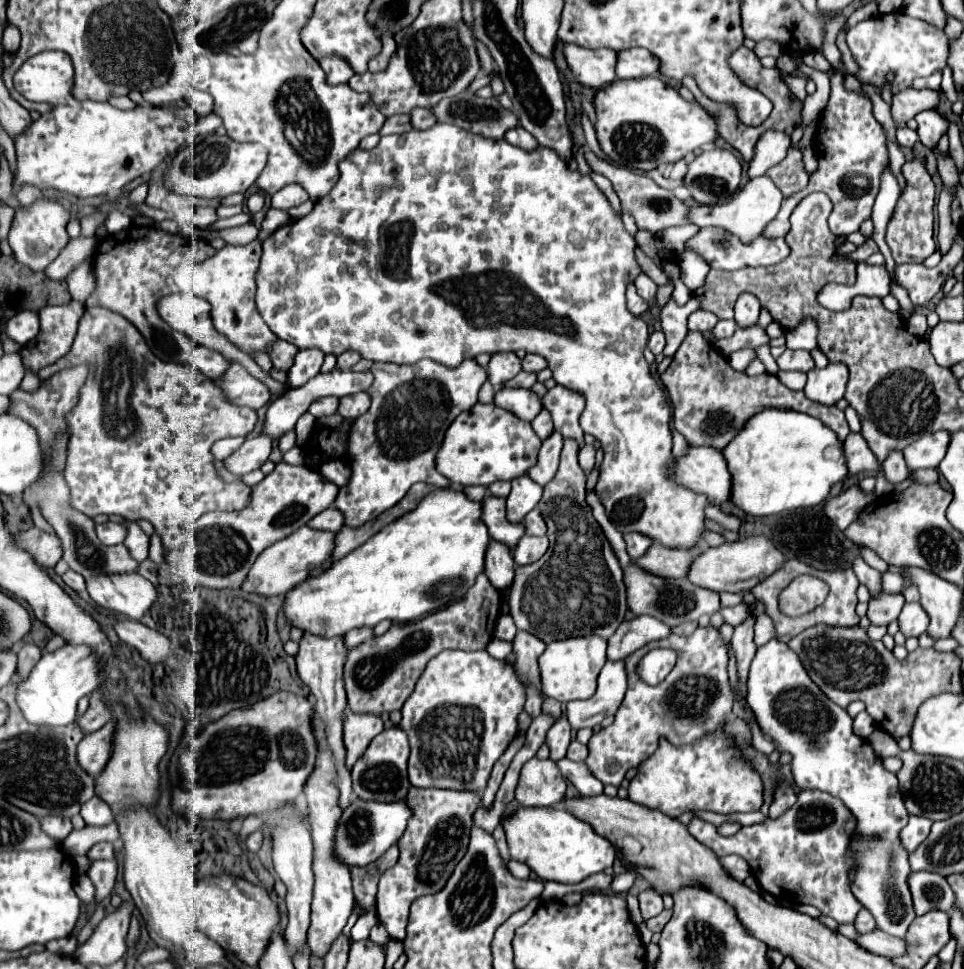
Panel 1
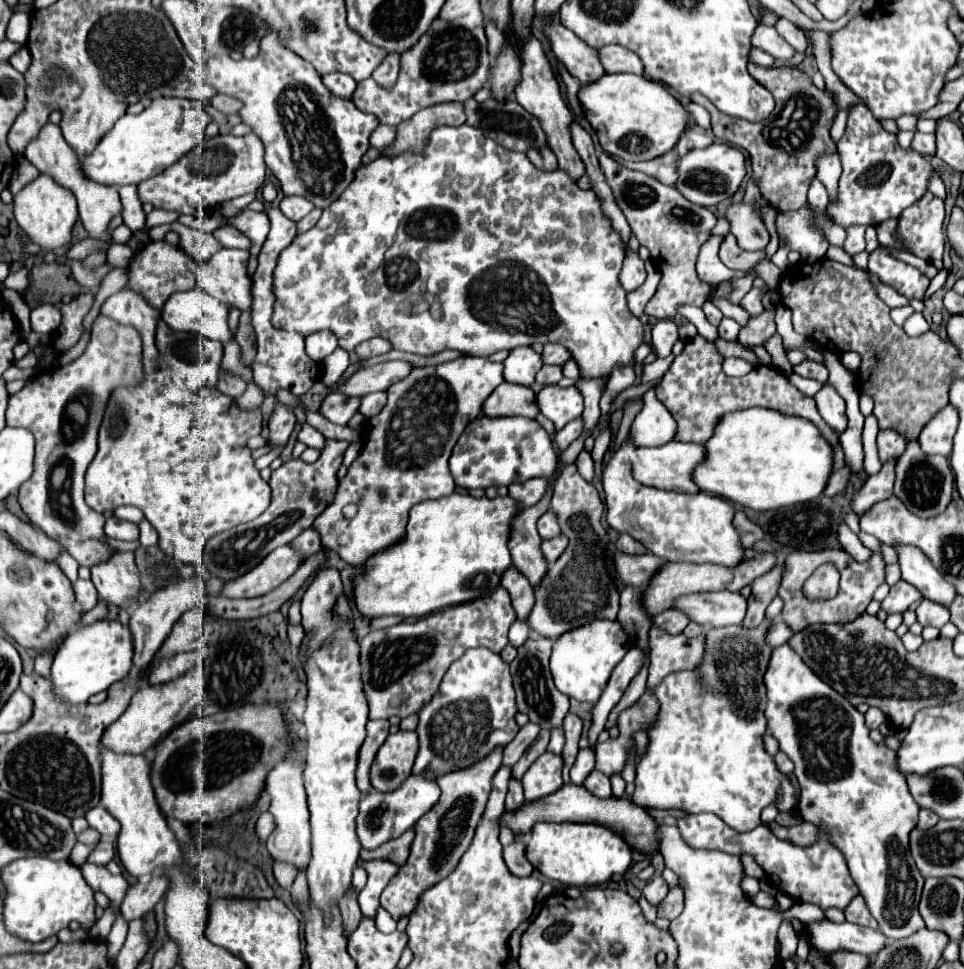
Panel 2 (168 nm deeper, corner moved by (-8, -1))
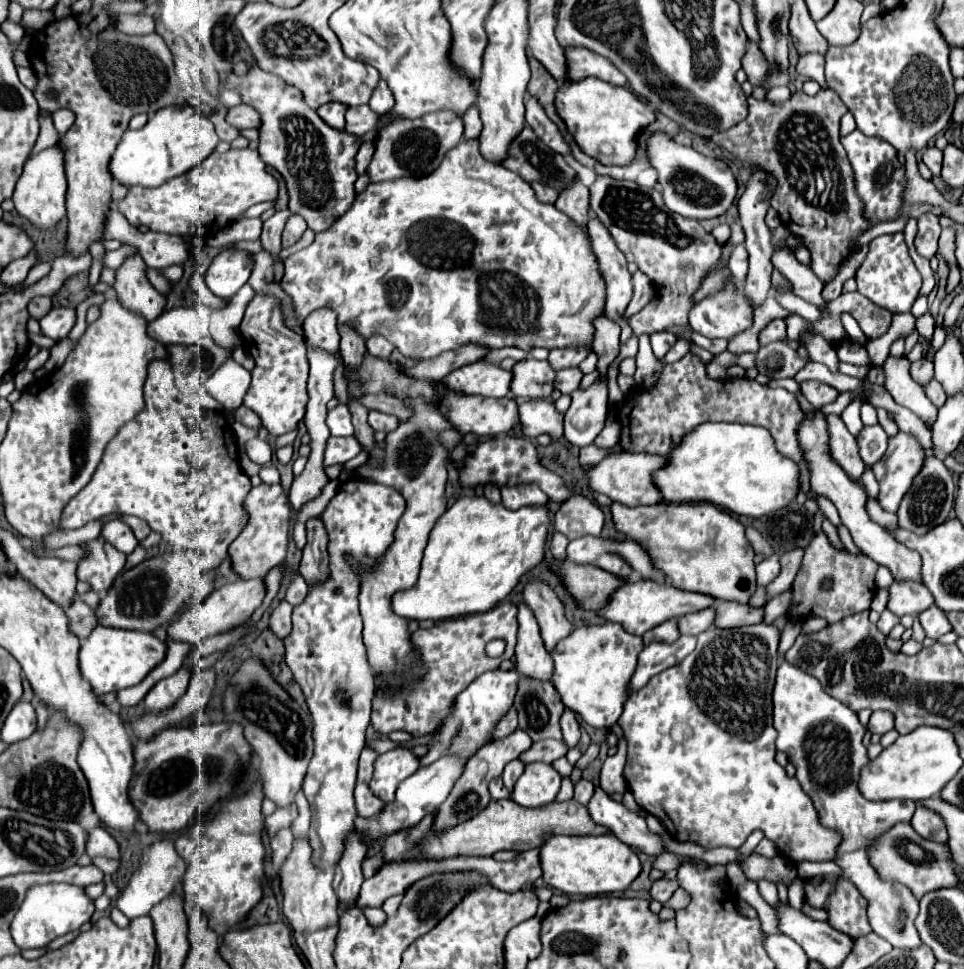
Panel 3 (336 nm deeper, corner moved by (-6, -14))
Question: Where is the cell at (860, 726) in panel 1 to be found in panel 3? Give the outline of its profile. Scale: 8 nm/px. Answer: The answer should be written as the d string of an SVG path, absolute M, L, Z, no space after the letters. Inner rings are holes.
M873 712L871 714L871 720L867 724L867 730L871 734L885 734L891 728L893 728L893 716L891 716L891 712Z

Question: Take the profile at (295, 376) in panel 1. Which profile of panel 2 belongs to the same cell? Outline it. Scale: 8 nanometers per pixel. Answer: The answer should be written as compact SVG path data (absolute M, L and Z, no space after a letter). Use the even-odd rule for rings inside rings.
M319 331L319 333L307 335L305 345L307 345L307 355L313 361L323 361L329 353L337 349L337 337L331 331Z

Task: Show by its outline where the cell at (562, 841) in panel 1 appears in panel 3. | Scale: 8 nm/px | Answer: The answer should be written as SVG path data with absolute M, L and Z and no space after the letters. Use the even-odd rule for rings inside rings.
M613 834L601 836L551 836L539 848L543 882L563 894L597 896L623 892L639 876L641 862L637 854Z

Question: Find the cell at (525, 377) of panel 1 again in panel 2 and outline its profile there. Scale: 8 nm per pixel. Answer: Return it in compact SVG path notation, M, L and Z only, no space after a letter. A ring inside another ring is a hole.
M545 365L537 373L537 383L539 385L555 385L563 377L563 367L561 365Z

